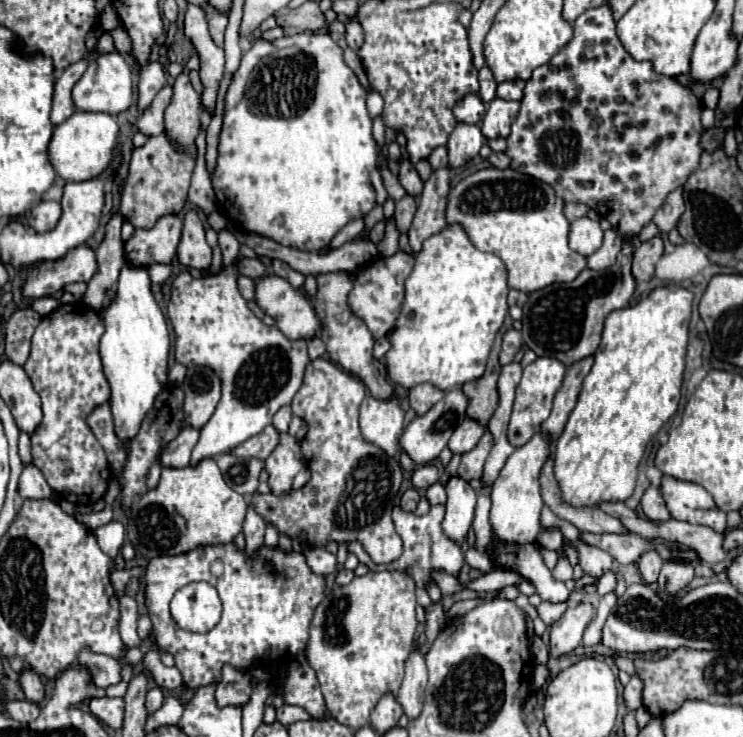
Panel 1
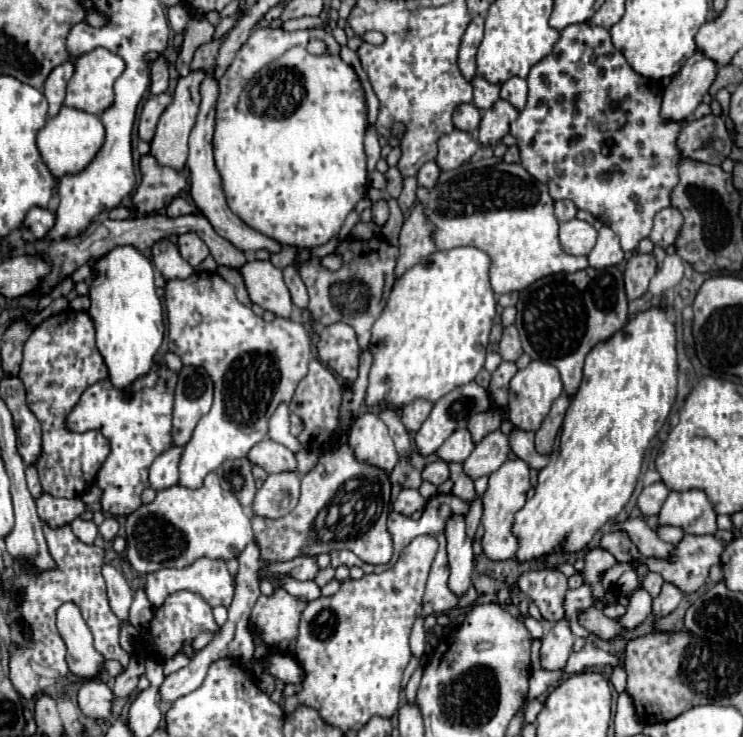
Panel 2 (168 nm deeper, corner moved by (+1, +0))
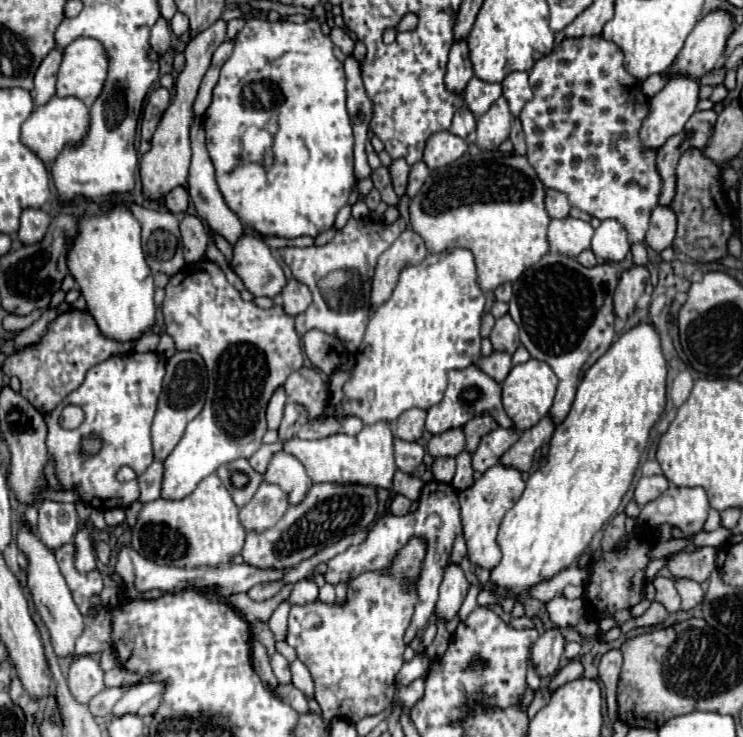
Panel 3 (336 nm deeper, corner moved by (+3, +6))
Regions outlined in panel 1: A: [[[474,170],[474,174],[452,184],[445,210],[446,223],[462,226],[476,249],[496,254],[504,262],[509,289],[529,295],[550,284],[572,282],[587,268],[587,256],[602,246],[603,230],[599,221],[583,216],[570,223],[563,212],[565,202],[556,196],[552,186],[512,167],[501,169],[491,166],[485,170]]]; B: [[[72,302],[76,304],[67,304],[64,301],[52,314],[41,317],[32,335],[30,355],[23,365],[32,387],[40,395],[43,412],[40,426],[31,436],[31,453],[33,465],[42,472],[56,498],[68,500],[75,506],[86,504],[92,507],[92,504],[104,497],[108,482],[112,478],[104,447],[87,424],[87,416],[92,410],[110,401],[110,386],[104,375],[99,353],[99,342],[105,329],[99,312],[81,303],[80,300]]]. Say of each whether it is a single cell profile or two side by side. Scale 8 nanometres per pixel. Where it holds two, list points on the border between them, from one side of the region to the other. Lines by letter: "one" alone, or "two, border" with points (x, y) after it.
A: two, border (570, 223), (567, 243), (576, 252), (586, 257)
B: one

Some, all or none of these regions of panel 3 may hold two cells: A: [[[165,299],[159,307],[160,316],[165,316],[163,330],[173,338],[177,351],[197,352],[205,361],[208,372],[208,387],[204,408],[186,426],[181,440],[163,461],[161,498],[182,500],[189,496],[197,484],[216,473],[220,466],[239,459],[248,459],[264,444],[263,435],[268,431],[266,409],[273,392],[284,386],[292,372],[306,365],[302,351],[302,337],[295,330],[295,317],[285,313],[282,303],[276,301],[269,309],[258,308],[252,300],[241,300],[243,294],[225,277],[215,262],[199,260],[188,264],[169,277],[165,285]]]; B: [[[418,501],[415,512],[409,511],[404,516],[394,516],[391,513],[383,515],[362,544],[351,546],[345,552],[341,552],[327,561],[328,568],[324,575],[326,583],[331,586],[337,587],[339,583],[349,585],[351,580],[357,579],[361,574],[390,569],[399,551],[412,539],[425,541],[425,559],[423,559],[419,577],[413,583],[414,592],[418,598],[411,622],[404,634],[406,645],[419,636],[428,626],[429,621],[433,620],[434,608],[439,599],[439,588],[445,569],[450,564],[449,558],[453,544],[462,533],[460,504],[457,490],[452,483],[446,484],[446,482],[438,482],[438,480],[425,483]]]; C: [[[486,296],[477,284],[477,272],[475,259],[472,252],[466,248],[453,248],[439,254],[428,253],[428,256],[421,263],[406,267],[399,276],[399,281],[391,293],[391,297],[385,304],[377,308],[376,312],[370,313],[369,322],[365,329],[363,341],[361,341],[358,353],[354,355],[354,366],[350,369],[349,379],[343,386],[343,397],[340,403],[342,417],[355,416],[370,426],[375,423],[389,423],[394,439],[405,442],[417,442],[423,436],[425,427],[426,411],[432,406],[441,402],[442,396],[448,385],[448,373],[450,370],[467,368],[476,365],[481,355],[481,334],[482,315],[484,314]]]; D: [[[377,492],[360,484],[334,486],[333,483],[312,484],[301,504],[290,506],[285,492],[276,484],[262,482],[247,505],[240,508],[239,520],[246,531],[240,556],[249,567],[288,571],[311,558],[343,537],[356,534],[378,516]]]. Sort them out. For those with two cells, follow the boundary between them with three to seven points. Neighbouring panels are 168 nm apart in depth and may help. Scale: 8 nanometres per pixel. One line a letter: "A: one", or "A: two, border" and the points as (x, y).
A: one
B: one
C: two, border (426, 410), (420, 407), (410, 407), (389, 423)
D: two, border (290, 506), (267, 530), (249, 530), (246, 533)

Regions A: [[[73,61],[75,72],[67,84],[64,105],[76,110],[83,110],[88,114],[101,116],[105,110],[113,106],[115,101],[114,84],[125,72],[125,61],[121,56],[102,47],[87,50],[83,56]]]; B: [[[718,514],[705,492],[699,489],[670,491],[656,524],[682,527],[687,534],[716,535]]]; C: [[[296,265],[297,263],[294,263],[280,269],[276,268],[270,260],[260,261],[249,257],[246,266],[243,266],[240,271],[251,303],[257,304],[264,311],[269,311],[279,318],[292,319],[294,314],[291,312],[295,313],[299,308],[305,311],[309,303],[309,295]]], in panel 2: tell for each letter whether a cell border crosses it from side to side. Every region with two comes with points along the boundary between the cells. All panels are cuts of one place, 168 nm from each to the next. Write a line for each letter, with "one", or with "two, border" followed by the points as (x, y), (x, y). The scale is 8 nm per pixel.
A: one
B: one
C: two, border (282, 269), (282, 277), (290, 293), (295, 310)

